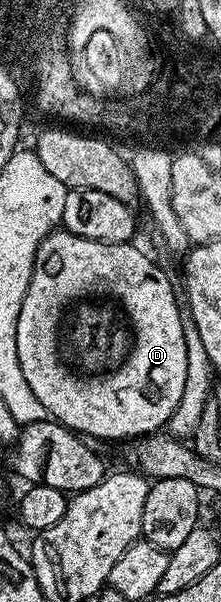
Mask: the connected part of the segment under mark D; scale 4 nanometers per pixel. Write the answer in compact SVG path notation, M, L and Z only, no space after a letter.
M65 229L51 231L45 241L38 246L28 293L24 293L24 305L20 305L20 317L16 321L16 353L20 353L20 369L24 369L24 378L28 380L32 393L36 393L36 401L44 405L46 414L51 420L91 440L133 441L165 428L180 401L180 393L184 393L184 376L188 374L188 349L184 349L183 312L178 312L178 299L174 296L174 287L170 284L169 277L140 248L134 246L133 242L92 241L76 237Z

